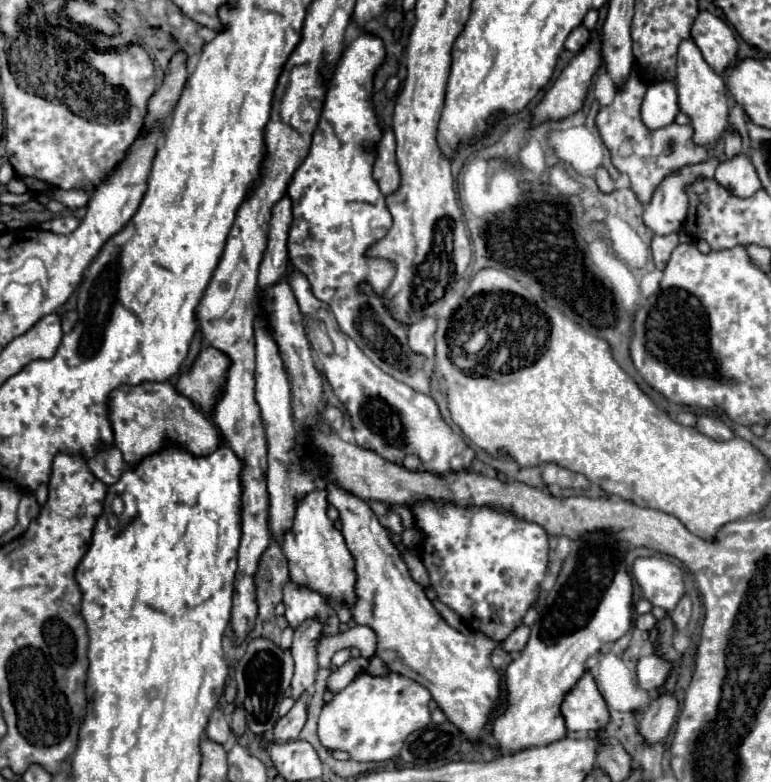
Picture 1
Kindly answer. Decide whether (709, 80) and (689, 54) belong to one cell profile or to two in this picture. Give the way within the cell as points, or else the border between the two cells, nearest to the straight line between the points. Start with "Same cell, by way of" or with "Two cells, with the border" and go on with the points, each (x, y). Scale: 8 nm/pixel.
Same cell, by way of (699, 66)

